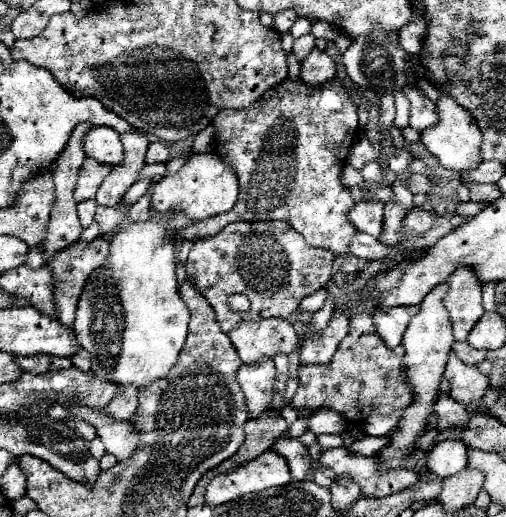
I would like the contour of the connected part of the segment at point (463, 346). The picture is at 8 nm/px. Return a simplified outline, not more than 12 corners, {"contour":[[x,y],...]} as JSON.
{"contour":[[454,342],[452,350],[466,364],[480,364],[488,350]]}

